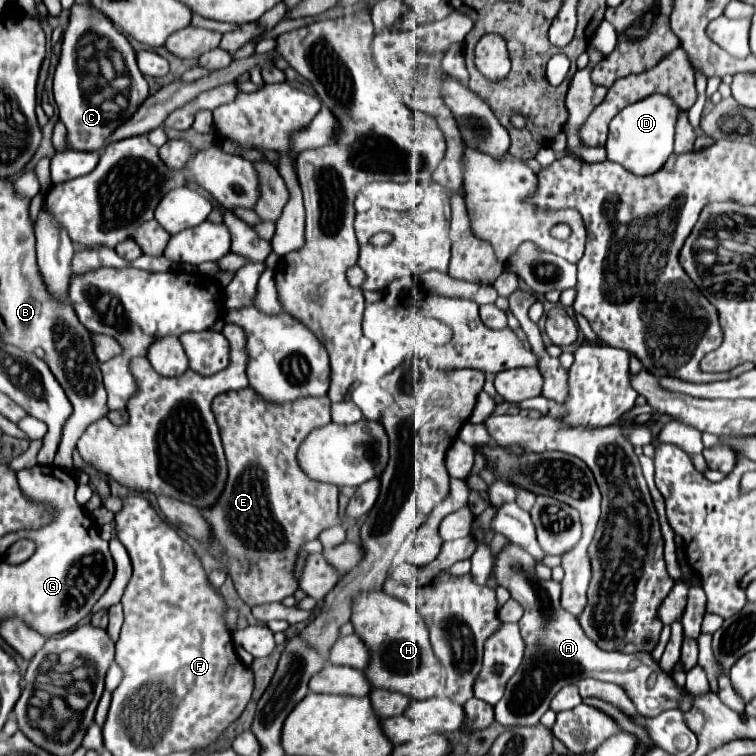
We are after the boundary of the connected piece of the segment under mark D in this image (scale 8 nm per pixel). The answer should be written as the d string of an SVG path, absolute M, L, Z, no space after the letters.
M653 93L629 107L625 107L613 121L607 139L607 159L621 163L627 171L635 175L651 175L655 173L667 157L673 153L675 141L675 125L681 115L681 107L663 93Z

